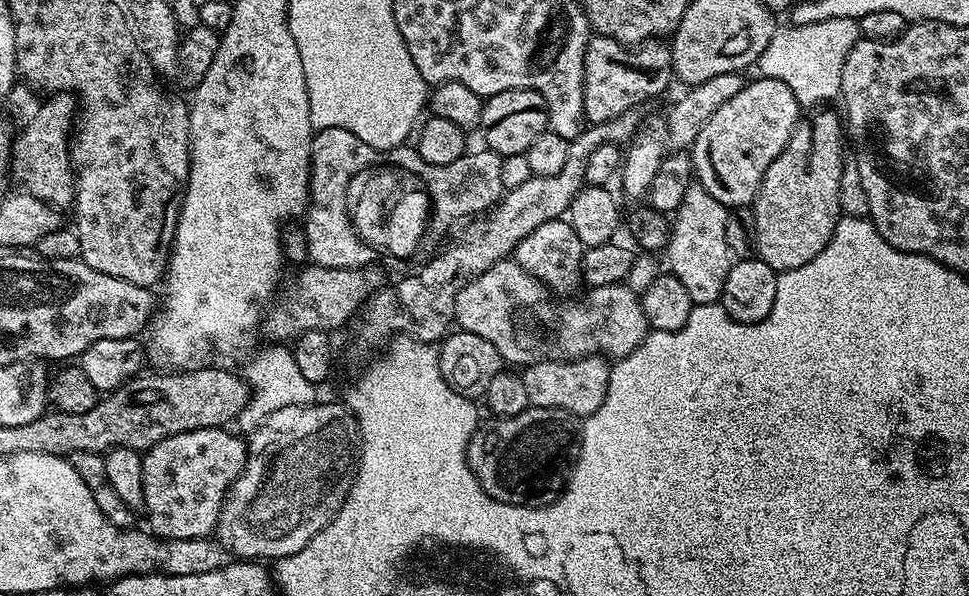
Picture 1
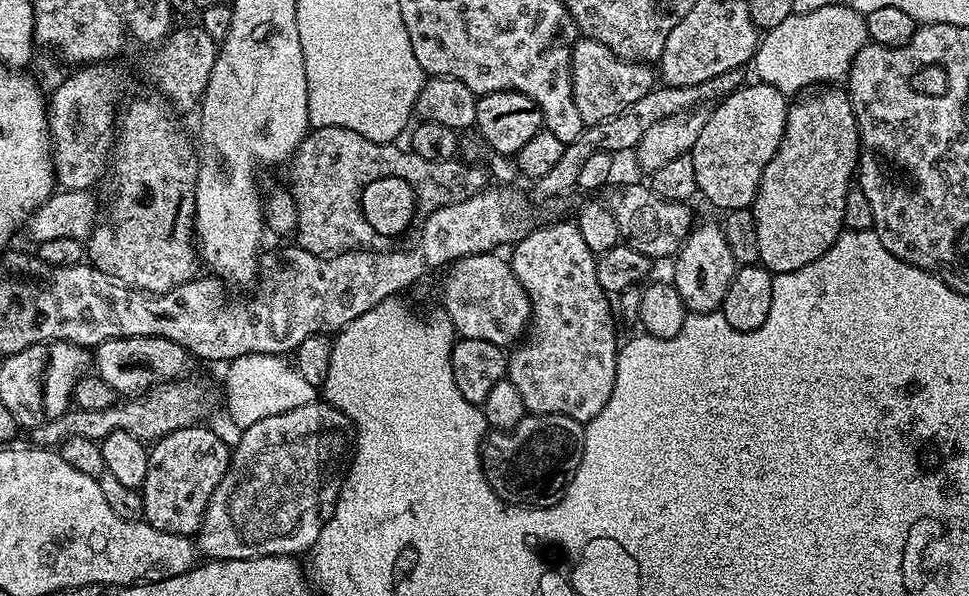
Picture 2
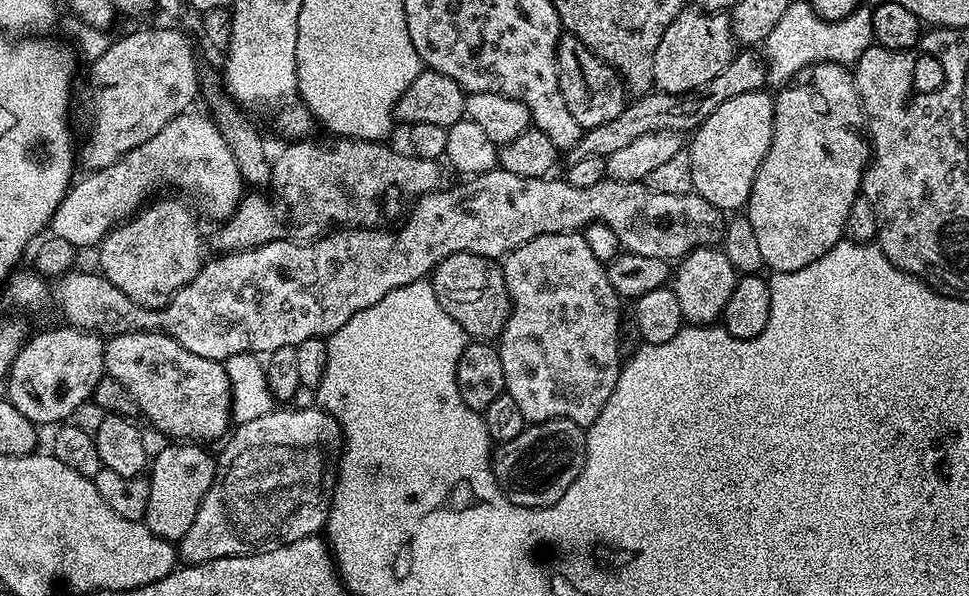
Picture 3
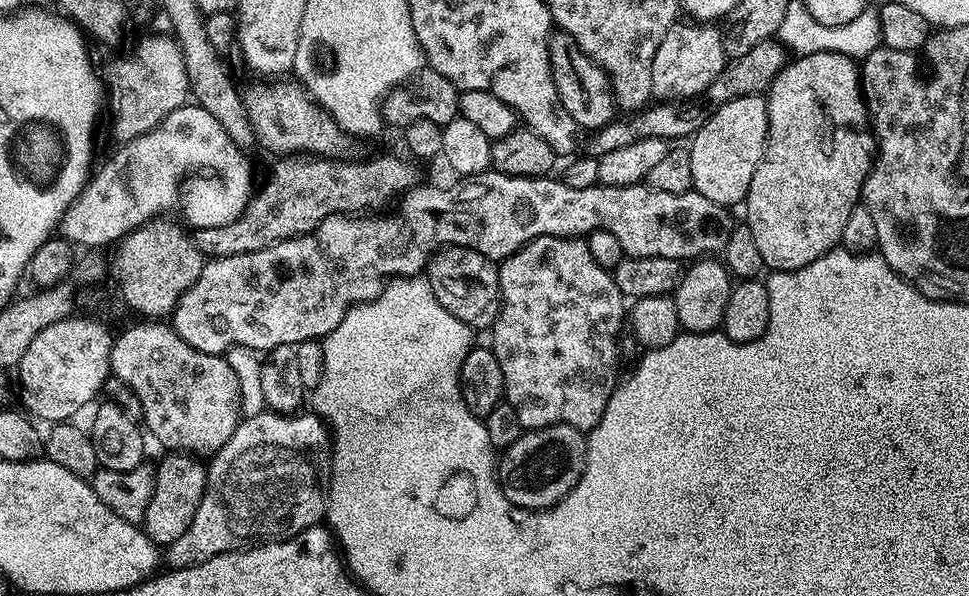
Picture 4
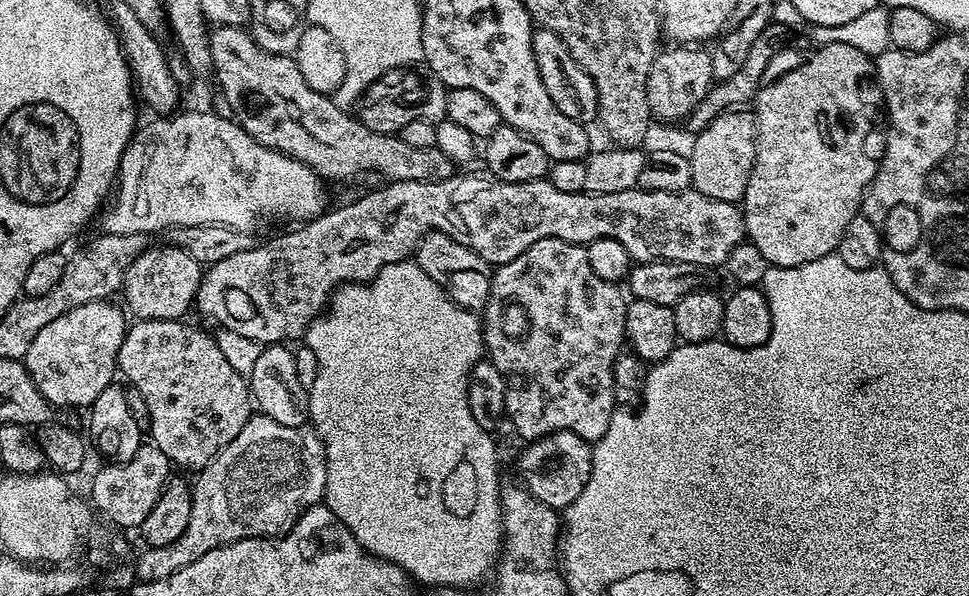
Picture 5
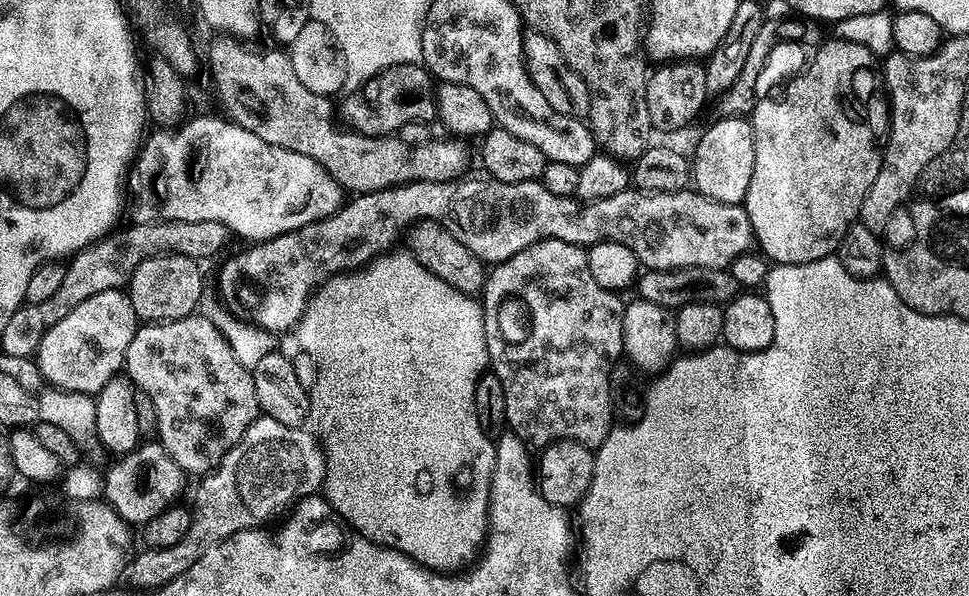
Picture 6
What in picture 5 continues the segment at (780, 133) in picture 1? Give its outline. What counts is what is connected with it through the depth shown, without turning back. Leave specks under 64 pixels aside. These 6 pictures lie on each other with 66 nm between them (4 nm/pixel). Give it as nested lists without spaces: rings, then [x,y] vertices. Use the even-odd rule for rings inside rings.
[[[747,111],[724,112],[710,126],[695,133],[690,151],[692,188],[706,198],[736,204],[743,201],[744,191],[756,161],[756,122]]]

